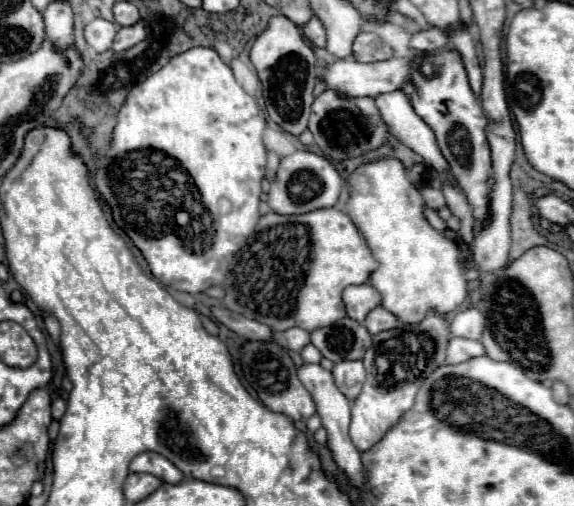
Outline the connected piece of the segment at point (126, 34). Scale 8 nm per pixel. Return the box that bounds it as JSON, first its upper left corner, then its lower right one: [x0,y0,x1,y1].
[110,20,146,52]

